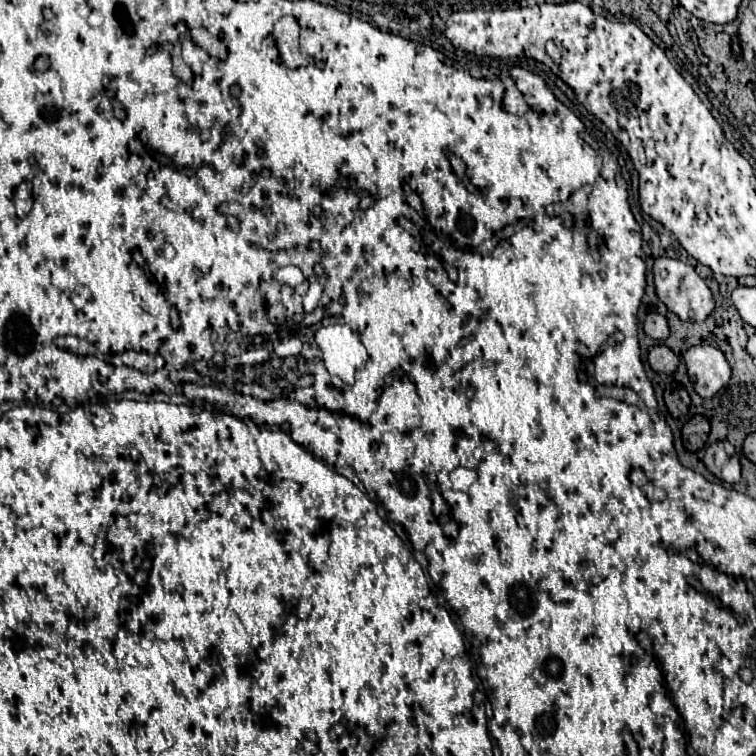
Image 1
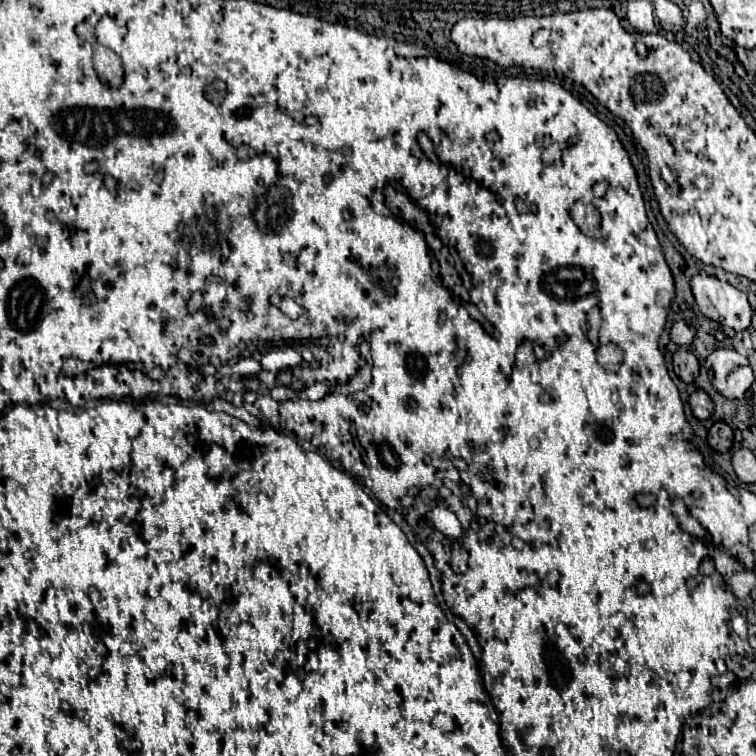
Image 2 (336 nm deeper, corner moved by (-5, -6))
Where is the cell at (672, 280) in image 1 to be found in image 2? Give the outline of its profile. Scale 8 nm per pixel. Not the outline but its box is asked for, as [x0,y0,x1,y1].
[691,275,753,331]

